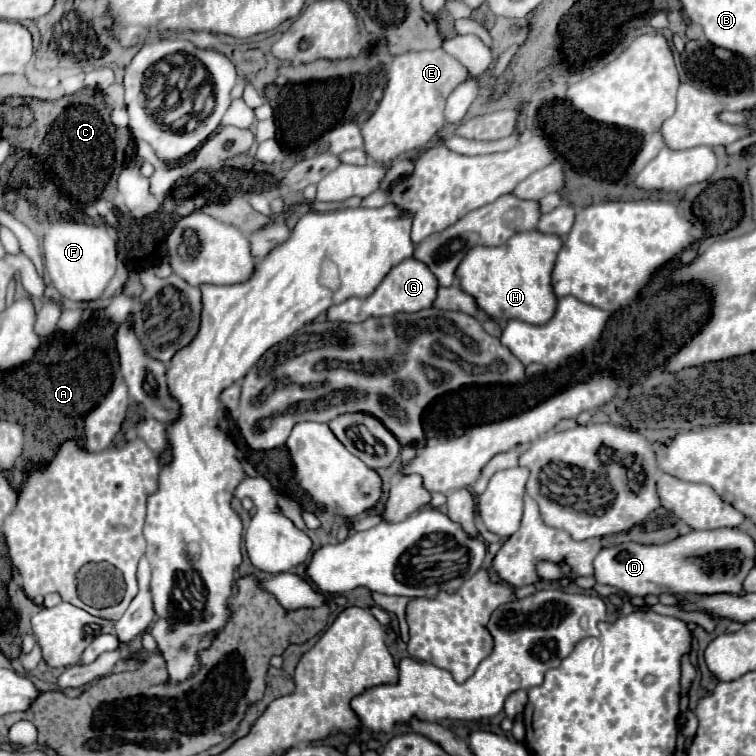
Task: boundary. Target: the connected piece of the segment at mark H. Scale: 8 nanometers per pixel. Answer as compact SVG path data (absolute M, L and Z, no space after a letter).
M540 230L520 232L502 246L476 246L458 266L458 282L464 292L476 298L478 308L490 318L518 318L528 324L546 324L554 312L558 298L552 288L552 268L562 248L562 238L542 234Z

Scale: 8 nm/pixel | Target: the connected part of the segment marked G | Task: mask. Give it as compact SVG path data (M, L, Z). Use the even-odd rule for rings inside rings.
M406 258L404 262L396 264L390 268L382 284L374 290L372 296L368 298L346 298L340 304L334 304L328 310L328 320L338 320L338 322L364 322L372 316L392 316L398 312L420 312L424 308L430 308L432 302L436 300L436 290L438 290L438 280L428 272L426 264L420 264L416 258Z

